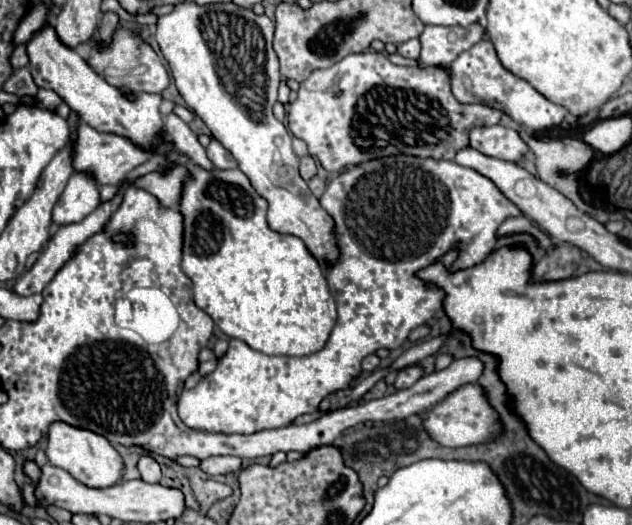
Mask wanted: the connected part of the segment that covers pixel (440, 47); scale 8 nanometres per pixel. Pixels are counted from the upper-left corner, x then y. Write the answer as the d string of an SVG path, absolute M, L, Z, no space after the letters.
M472 23L468 27L426 25L420 35L420 67L448 67L462 51L470 49L482 37L484 29L480 23Z

